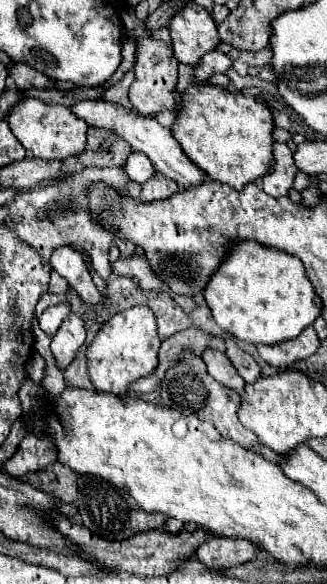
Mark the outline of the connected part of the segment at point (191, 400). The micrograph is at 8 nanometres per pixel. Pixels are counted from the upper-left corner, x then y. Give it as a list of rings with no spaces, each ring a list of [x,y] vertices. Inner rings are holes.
[[[185,351],[183,359],[177,365],[167,369],[167,373],[161,381],[161,403],[163,403],[163,407],[177,409],[183,415],[197,415],[201,419],[209,419],[219,433],[223,433],[225,437],[237,441],[243,447],[251,447],[259,441],[257,435],[253,431],[245,429],[241,425],[239,417],[237,417],[237,409],[241,405],[239,393],[225,387],[225,385],[221,385],[221,383],[217,383],[217,381],[213,381],[213,377],[209,377],[207,365],[195,353]]]

